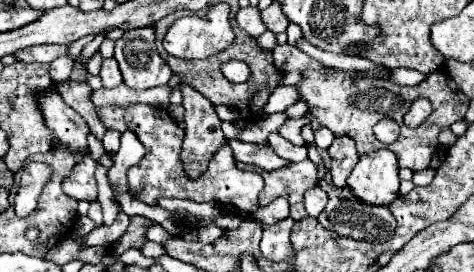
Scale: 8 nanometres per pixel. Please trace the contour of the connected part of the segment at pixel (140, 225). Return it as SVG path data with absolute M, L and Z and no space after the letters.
M140 215L130 217L130 227L126 229L126 233L122 235L122 239L118 241L118 245L110 253L112 255L120 255L120 253L124 253L130 247L140 249L142 243L144 243L144 239L146 239L144 233L146 233L146 227L148 225L152 225L152 221L148 221L146 217L140 217Z

